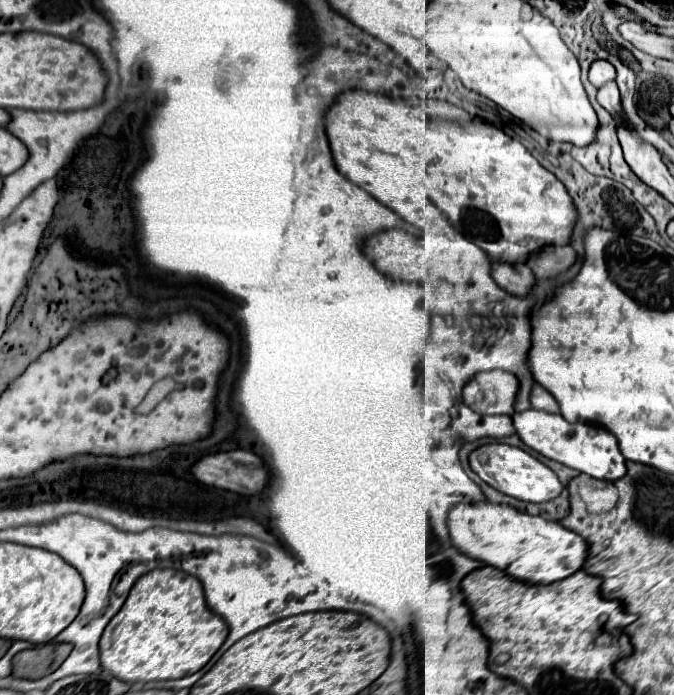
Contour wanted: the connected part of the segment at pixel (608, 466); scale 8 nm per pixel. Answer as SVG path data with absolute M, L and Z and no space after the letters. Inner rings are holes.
M527 409L523 413L513 415L513 425L521 437L521 441L531 447L533 451L555 459L571 469L577 469L581 473L587 473L595 479L603 481L617 481L627 473L625 457L621 455L621 449L617 445L617 437L611 437L611 433L605 427L599 425L585 425L585 423L569 423L561 415L553 415L547 411Z

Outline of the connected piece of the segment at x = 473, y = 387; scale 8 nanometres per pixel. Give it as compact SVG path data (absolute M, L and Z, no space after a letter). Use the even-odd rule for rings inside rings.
M507 371L477 373L463 387L463 403L481 415L513 415L517 389L517 377Z

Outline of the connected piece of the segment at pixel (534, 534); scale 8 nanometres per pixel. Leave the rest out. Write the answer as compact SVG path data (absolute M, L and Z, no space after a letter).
M489 501L459 503L449 511L447 527L453 547L463 555L493 565L525 583L553 583L583 567L587 557L585 541L555 521L533 517L509 505Z

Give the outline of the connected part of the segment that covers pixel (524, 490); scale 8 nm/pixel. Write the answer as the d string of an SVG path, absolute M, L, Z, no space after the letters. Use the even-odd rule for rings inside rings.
M503 443L481 445L475 451L471 451L469 463L471 463L471 469L485 483L489 483L497 491L511 495L515 499L521 499L521 501L545 503L545 501L555 499L563 489L557 475L547 465L543 465L539 459L535 459L533 455L529 455L527 451L523 451L519 447L511 447L511 445L503 445Z

